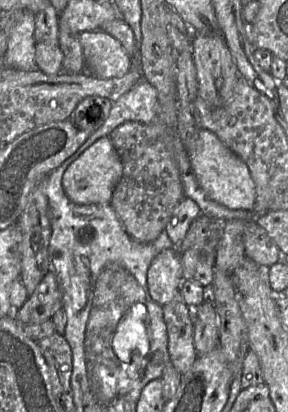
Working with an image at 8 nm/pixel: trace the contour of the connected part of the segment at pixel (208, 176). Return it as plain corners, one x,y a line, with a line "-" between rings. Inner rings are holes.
200,129
187,152
192,171
210,200
231,210
253,211
257,193
248,166
213,132

